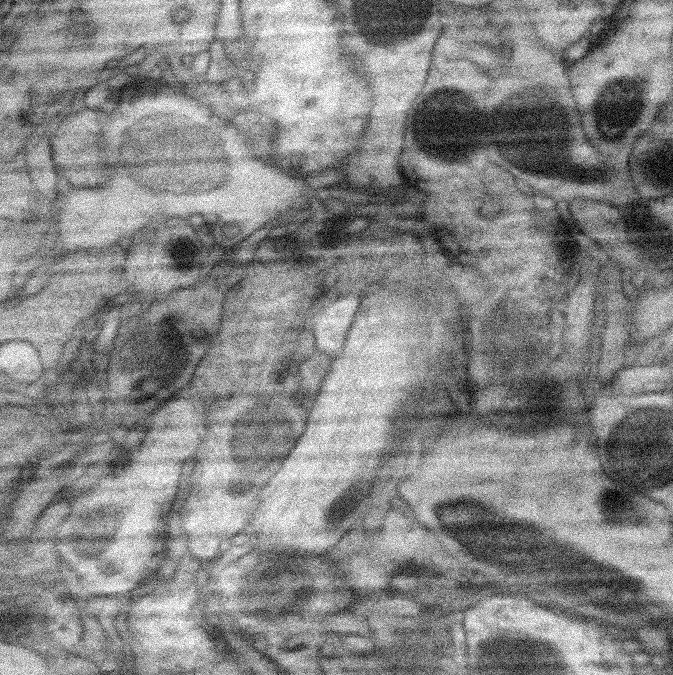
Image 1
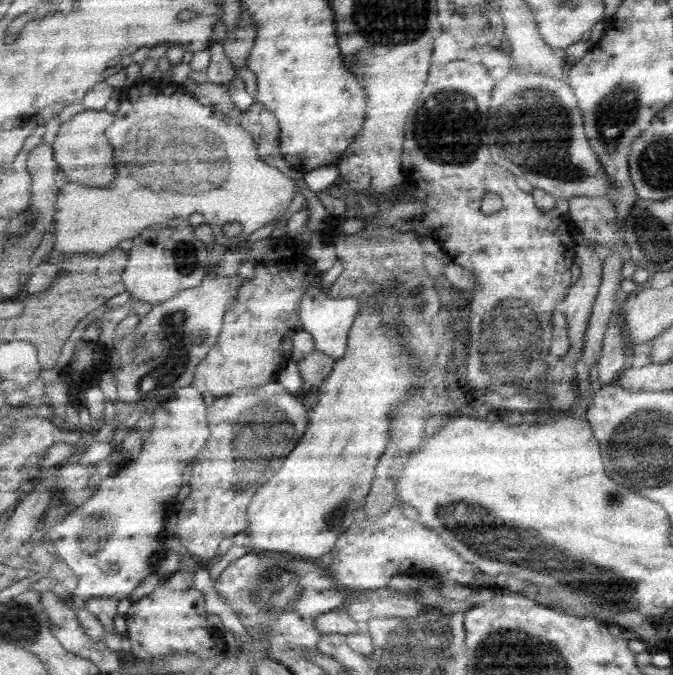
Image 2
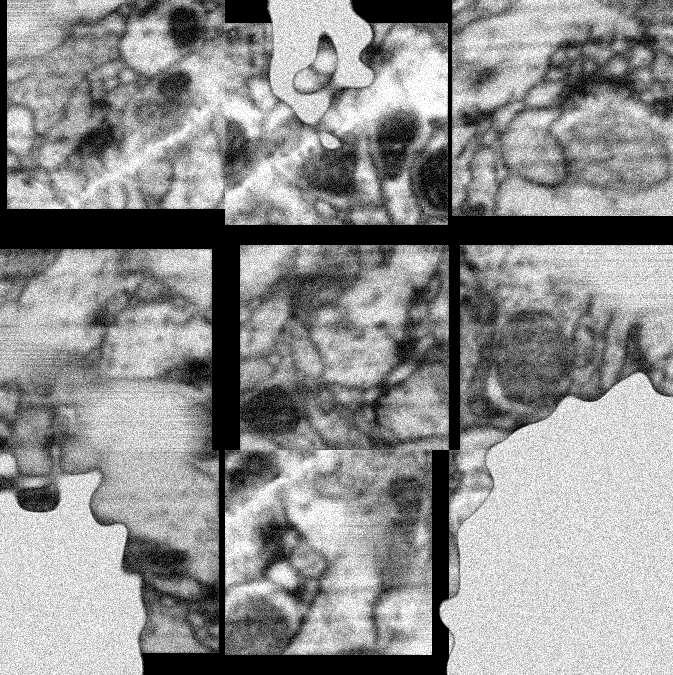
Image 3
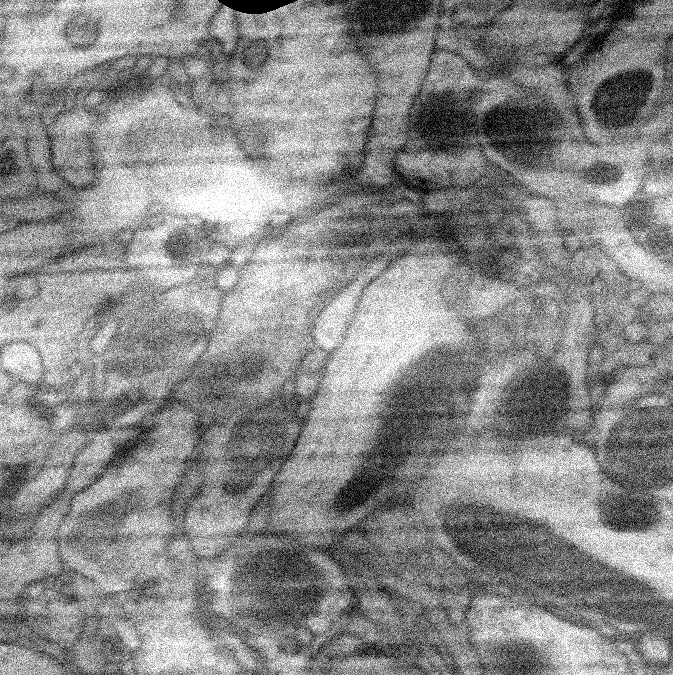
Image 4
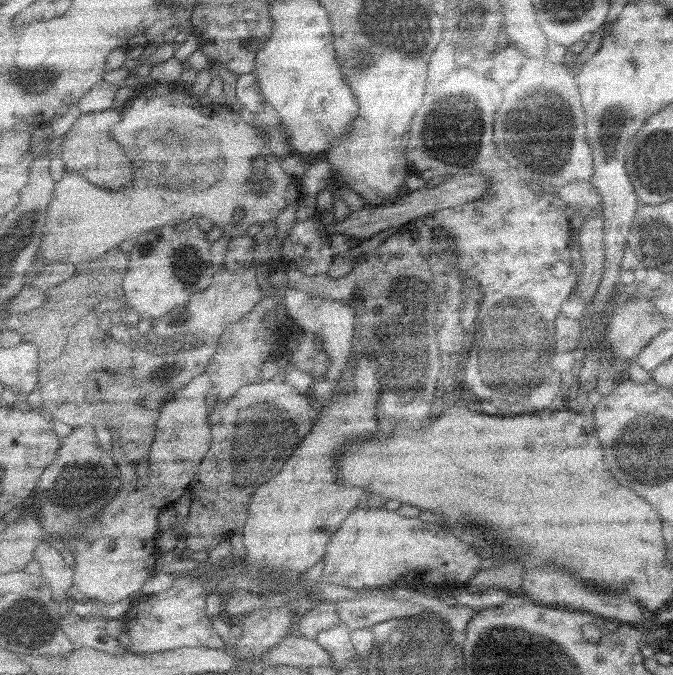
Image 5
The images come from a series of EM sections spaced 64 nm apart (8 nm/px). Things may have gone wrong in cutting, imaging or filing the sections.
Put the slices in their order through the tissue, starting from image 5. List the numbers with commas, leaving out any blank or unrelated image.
5, 3, 2, 1, 4

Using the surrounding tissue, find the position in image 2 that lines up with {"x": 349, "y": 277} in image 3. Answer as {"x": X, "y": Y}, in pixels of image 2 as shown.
{"x": 100, "y": 489}

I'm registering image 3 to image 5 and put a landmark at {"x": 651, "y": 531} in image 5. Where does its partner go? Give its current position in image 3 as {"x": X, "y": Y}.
{"x": 206, "y": 503}

